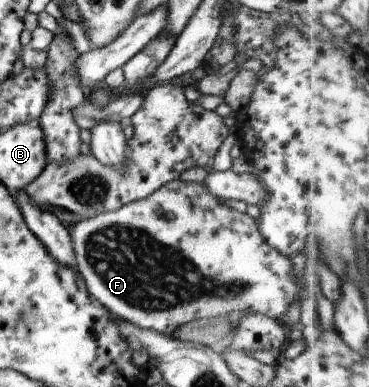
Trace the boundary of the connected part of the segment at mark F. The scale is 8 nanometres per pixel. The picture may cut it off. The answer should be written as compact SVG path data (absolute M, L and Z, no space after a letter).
M170 181L159 187L157 191L153 191L151 195L126 203L115 211L101 213L91 218L80 218L73 226L67 227L67 233L69 239L71 239L73 255L75 255L75 269L81 275L88 295L91 299L99 302L110 315L125 321L125 323L131 323L133 327L139 327L139 329L153 329L157 333L173 337L173 331L179 325L185 325L190 321L217 316L234 317L241 315L242 312L251 311L251 313L263 313L263 315L278 321L290 321L299 331L302 331L311 327L312 319L317 311L315 309L314 293L304 291L307 279L300 272L299 262L281 255L277 249L269 247L261 239L255 219L251 218L246 212L241 213L241 211L221 205L219 199L215 199L213 195L207 193L207 189L202 182Z

